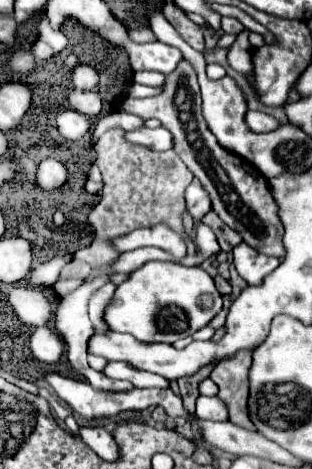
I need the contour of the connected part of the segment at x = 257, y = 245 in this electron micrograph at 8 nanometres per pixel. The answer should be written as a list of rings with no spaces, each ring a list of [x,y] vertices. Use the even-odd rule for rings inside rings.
[[[185,58],[179,62],[173,74],[165,76],[161,94],[145,100],[125,98],[119,110],[137,114],[143,120],[157,118],[173,134],[173,150],[181,156],[187,168],[201,180],[201,184],[209,192],[217,216],[229,228],[239,232],[241,238],[257,252],[263,252],[267,256],[277,256],[279,260],[285,258],[279,206],[275,198],[269,194],[269,182],[255,166],[249,166],[249,162],[245,162],[241,156],[231,154],[217,144],[217,140],[213,138],[201,116],[201,94],[197,84],[197,72]]]

